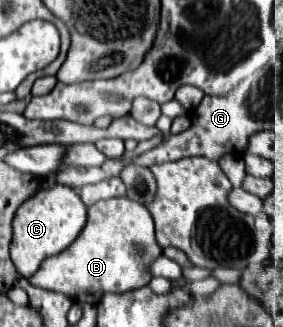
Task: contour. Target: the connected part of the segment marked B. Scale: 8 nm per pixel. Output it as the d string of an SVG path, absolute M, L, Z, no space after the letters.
M125 196L109 198L89 206L87 224L79 238L61 254L45 258L39 270L27 280L33 286L63 292L75 302L99 304L101 296L107 292L127 292L147 286L151 280L147 268L157 254L161 254L161 248L155 240L149 210Z

